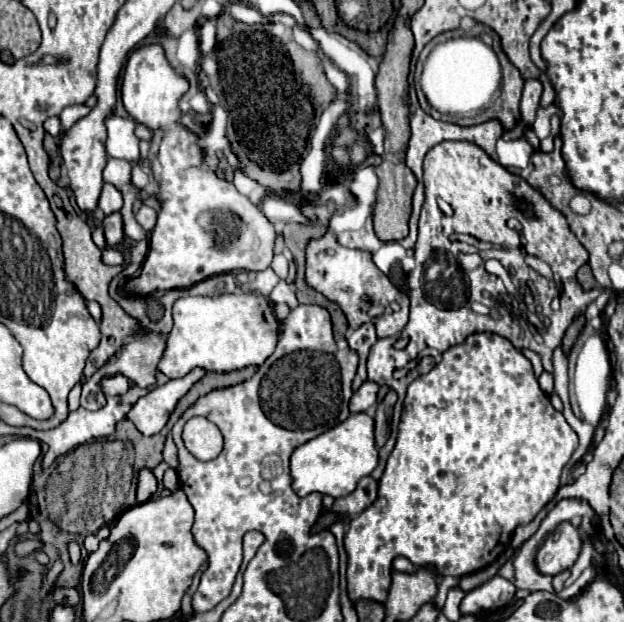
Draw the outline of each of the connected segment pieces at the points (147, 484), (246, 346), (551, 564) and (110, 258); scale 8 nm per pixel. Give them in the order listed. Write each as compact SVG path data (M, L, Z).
M140 469L138 471L138 489L136 489L136 495L138 495L138 503L144 503L148 501L154 493L156 493L156 477L150 469Z
M230 293L218 297L182 297L174 303L174 327L168 335L168 347L158 363L158 369L170 379L184 377L194 367L208 371L232 371L246 365L262 365L272 355L278 341L278 321L272 311L272 301L256 293Z
M564 521L564 525L558 525L540 545L540 549L536 553L538 571L546 573L546 575L556 575L556 573L572 567L574 561L578 559L580 545L582 545L582 541L578 535L578 528L574 527L572 523Z
M106 247L106 249L102 251L102 261L104 261L106 265L122 265L124 257L122 257L122 253L120 253L120 251Z

